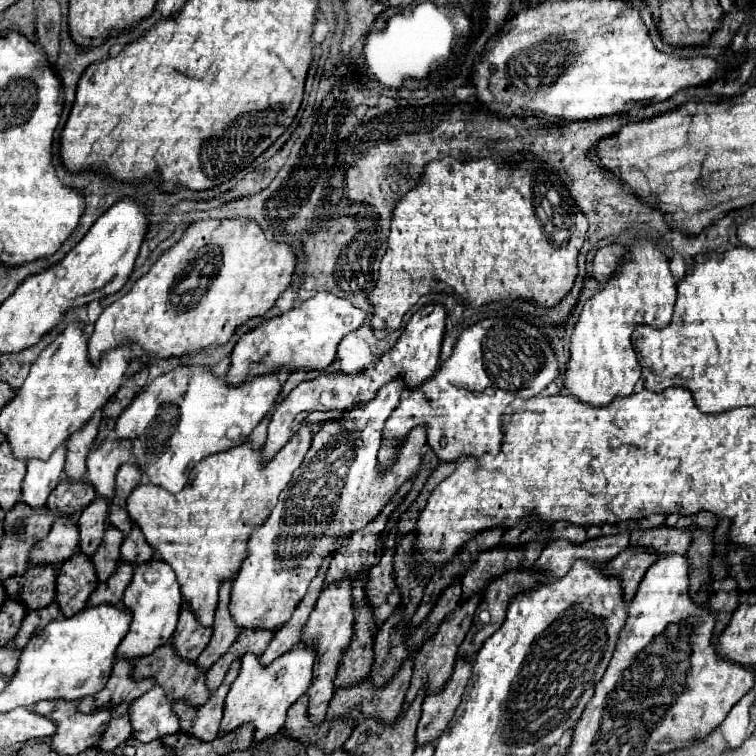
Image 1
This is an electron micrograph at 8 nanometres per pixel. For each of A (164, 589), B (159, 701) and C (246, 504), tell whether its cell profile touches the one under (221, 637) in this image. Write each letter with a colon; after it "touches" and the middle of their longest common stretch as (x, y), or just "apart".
A: apart
B: apart
C: touches (217, 601)

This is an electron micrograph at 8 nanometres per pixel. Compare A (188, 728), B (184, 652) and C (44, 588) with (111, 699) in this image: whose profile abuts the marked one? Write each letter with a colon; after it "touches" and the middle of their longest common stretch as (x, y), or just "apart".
A: apart
B: apart
C: apart

